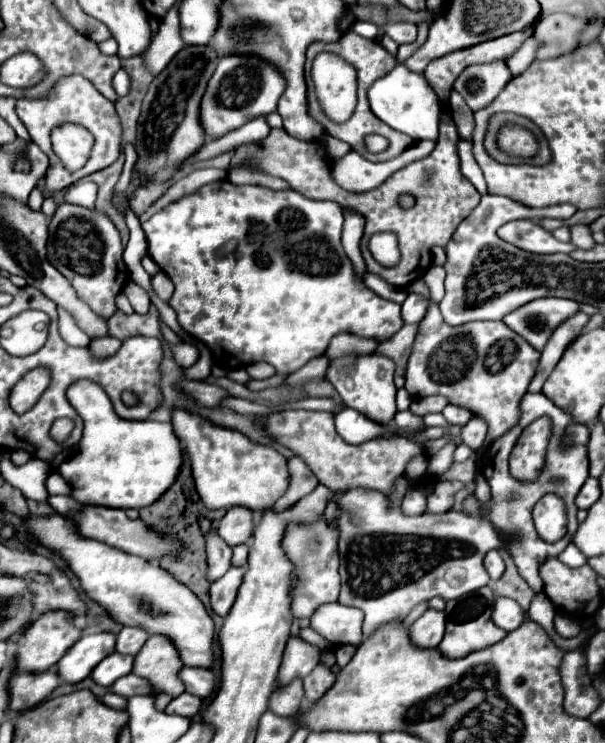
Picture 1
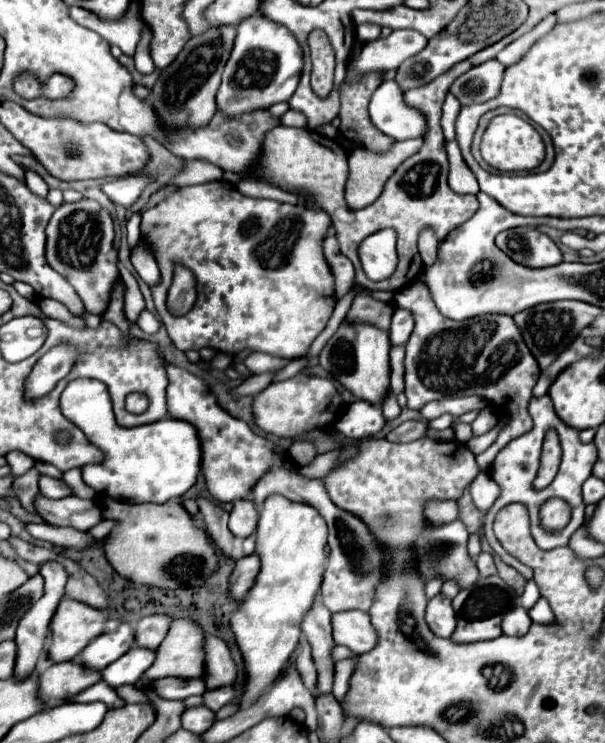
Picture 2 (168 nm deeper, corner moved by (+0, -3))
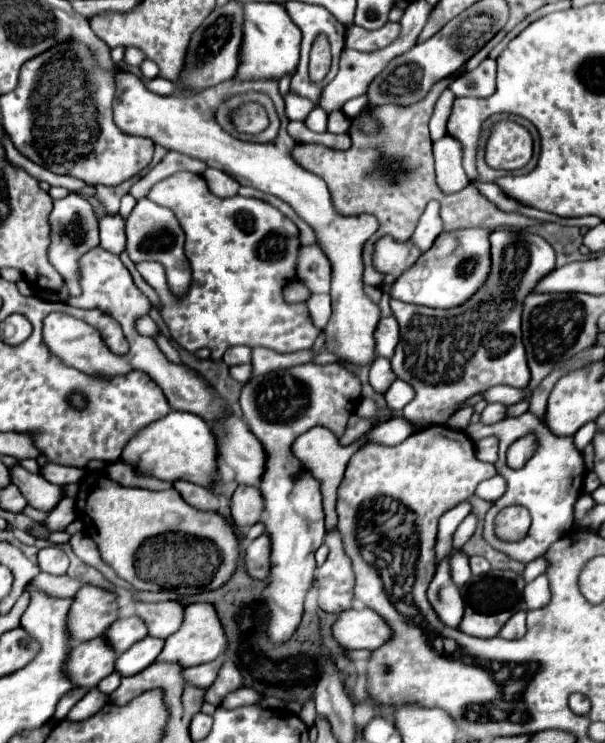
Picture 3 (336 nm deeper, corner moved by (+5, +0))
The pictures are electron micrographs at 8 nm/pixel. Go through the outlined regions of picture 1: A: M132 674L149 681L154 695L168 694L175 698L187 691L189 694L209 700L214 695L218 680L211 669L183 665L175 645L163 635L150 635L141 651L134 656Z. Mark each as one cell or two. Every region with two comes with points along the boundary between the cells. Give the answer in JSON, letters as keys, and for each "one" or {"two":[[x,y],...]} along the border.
{"A":{"two":[[184,665],[177,672],[177,677],[185,690]]}}

